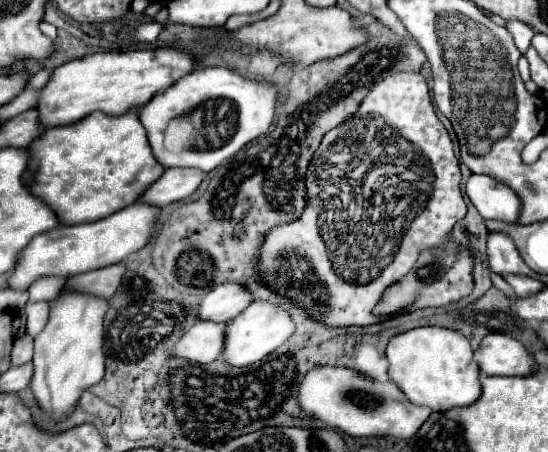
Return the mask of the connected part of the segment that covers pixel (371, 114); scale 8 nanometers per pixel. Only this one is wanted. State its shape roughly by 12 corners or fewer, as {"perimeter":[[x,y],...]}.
{"perimeter":[[421,73],[323,137],[257,273],[325,327],[451,241],[459,161]]}

